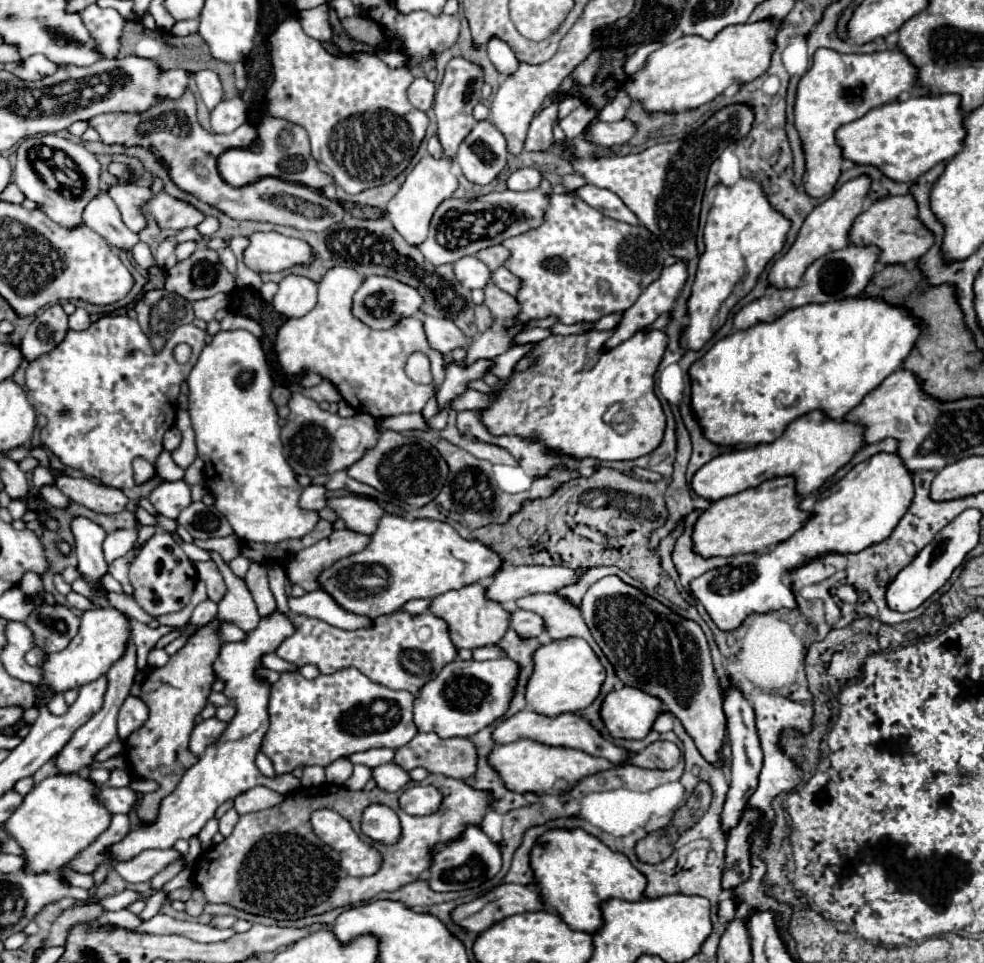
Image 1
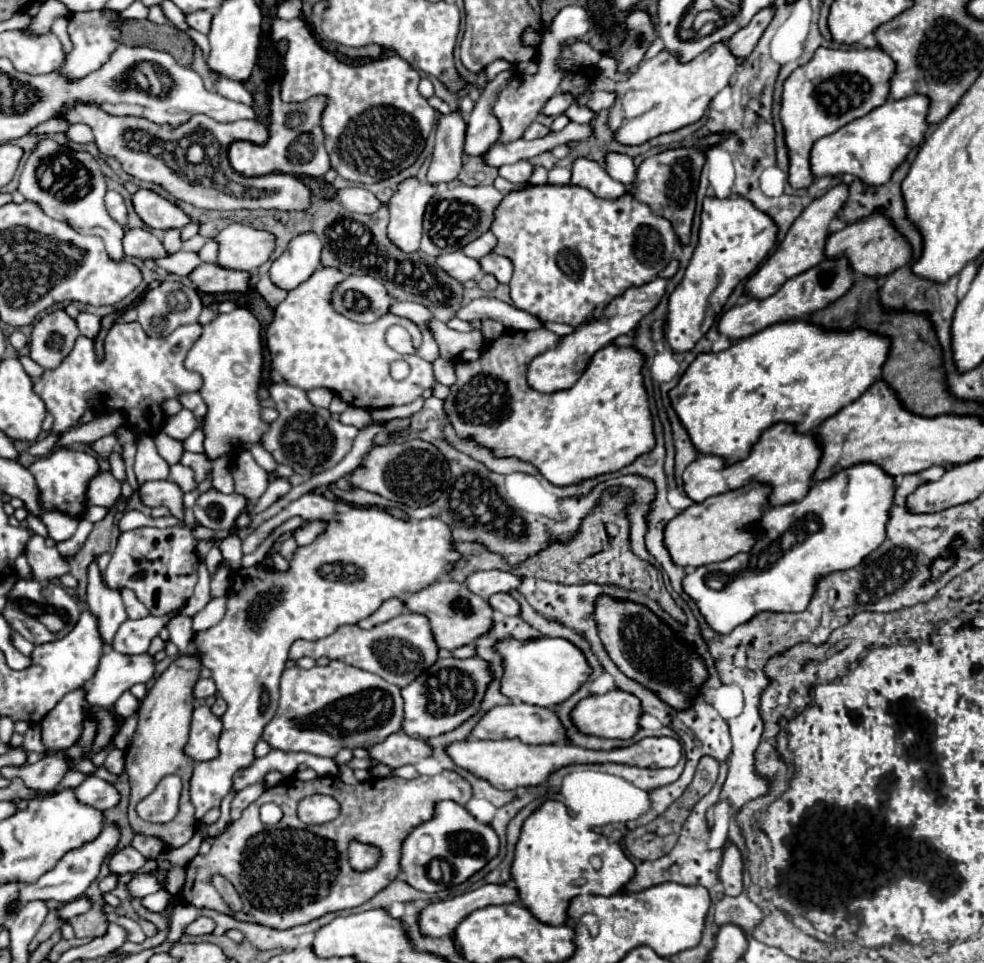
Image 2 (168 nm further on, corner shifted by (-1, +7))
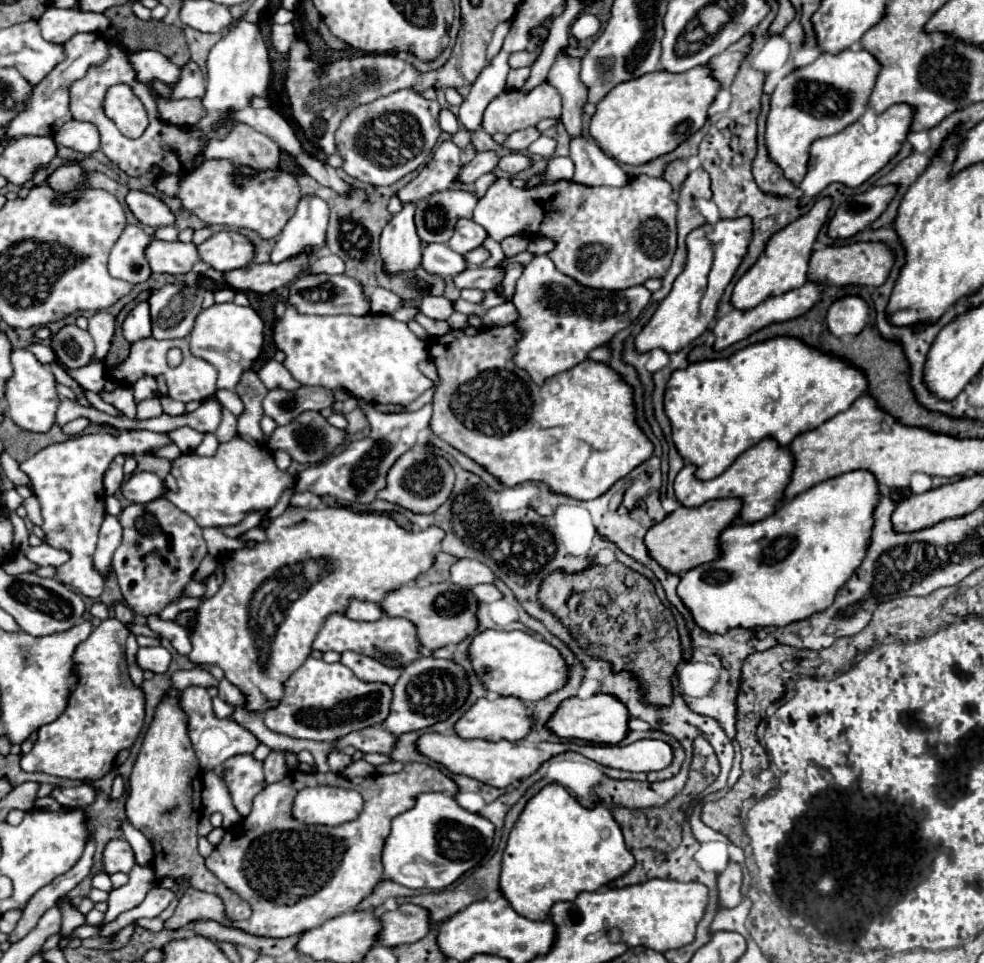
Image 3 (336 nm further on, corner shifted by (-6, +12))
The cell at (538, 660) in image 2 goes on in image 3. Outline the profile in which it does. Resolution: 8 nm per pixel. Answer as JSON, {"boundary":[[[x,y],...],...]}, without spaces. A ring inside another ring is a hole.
{"boundary":[[[486,629],[474,635],[468,657],[472,661],[474,673],[484,683],[484,687],[496,695],[518,697],[524,703],[540,701],[554,693],[566,683],[568,667],[562,655],[542,639],[536,639],[524,631],[494,631]]]}

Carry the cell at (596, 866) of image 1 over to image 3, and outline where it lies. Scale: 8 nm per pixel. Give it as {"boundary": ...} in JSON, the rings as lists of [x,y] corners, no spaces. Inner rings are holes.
{"boundary":[[[546,785],[524,807],[502,855],[500,891],[516,913],[544,921],[556,901],[574,901],[582,891],[596,891],[632,869],[634,857],[624,845],[612,811],[598,803],[584,807],[562,785]]]}

